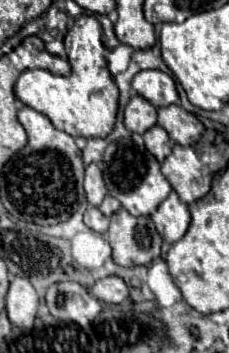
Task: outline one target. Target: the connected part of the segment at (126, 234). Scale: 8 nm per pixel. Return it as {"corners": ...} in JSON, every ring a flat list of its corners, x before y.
{"corners":[[118,210,110,218,108,242,112,246,112,258,120,266,150,264,160,256,162,238,154,230,154,222,148,216,132,216,128,210]]}

